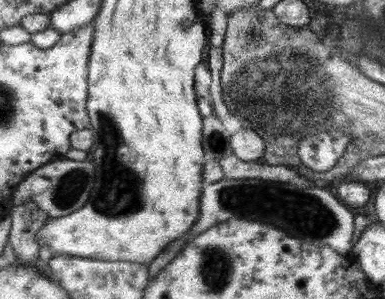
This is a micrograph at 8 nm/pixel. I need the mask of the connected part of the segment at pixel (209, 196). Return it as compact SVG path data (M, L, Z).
M227 179L203 185L203 196L200 200L199 220L185 233L183 238L177 238L168 244L149 264L149 281L163 270L163 267L173 261L183 247L192 239L187 234L201 234L210 226L229 220L245 217L249 220L265 221L279 226L298 239L305 239L313 244L325 243L331 245L337 254L351 255L353 244L353 222L357 221L351 212L351 207L339 202L331 192L321 188L297 188L281 182L263 182L253 179Z

